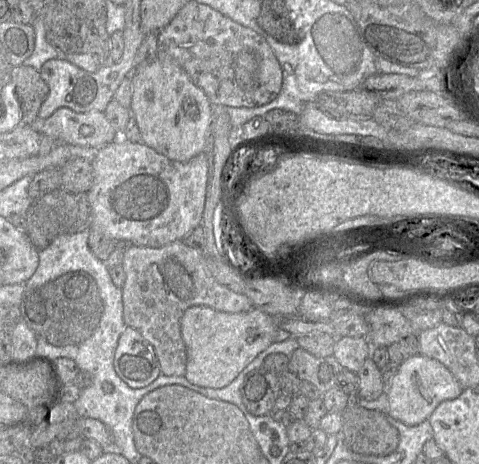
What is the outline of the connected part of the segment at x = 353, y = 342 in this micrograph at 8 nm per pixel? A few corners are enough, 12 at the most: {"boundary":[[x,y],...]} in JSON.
{"boundary":[[337,337],[333,356],[357,373],[371,351],[367,338]]}

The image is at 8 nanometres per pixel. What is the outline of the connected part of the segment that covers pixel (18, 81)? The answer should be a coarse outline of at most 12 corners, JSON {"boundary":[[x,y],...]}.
{"boundary":[[13,67],[11,80],[30,125],[48,96],[40,71]]}

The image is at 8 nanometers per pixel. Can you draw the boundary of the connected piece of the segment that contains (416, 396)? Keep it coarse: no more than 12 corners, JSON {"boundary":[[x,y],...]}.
{"boundary":[[418,354],[386,388],[387,415],[407,426],[428,421],[460,383]]}

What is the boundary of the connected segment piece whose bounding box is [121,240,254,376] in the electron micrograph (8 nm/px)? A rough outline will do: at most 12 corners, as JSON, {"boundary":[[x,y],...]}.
{"boundary":[[182,240],[124,251],[123,319],[153,346],[161,374],[183,376],[181,317],[237,313]]}

